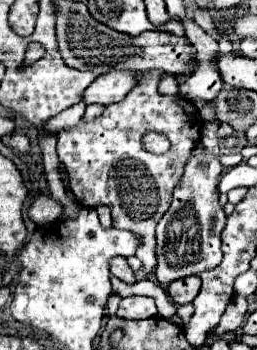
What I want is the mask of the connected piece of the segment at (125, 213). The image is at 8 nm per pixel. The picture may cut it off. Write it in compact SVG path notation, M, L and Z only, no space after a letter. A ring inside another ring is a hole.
M160 71L144 73L130 95L126 95L126 99L108 105L98 119L82 119L74 129L66 129L62 135L58 135L56 147L74 197L84 207L108 205L112 211L112 227L130 231L140 237L136 255L148 273L152 273L156 267L154 229L158 219L162 219L170 207L172 189L180 181L188 155L200 141L202 129L200 115L192 103L188 103L188 113L180 97L158 93L160 77ZM146 131L164 133L170 139L170 151L164 155L148 153L142 147L142 135Z

